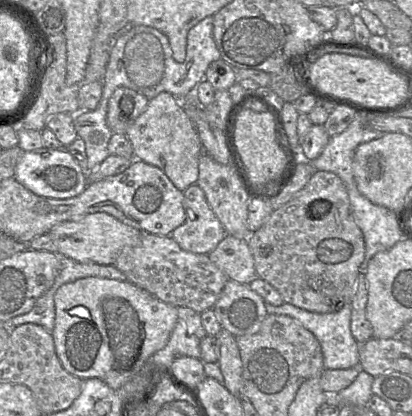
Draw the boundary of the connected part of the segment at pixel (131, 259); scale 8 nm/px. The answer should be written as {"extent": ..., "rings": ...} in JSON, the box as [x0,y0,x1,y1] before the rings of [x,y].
{"extent":[114,233,228,313],"rings":[[[144,233],[139,244],[126,246],[114,262],[127,280],[175,307],[188,307],[198,313],[213,309],[228,277],[207,254],[196,254],[180,248],[171,236]]]}

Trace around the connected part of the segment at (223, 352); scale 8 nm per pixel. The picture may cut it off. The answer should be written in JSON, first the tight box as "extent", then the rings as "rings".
{"extent":[218,328,243,397],"rings":[[[224,328],[218,338],[218,365],[224,378],[224,387],[240,397],[243,365],[236,337]]]}

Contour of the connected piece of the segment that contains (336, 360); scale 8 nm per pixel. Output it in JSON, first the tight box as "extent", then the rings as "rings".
{"extent":[266,303,360,369],"rings":[[[266,303],[266,311],[268,314],[290,316],[313,333],[320,343],[325,369],[347,369],[359,363],[360,343],[355,340],[350,329],[351,303],[344,305],[338,311],[329,313],[311,312],[289,303],[283,303],[279,306]]]}

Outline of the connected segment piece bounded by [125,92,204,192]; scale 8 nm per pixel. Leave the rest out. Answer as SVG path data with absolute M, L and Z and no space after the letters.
M161 92L150 99L146 110L127 129L125 135L133 147L134 158L160 168L177 189L183 192L196 184L199 159L204 151L182 102L174 95Z

